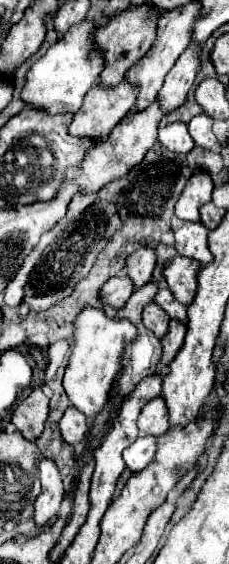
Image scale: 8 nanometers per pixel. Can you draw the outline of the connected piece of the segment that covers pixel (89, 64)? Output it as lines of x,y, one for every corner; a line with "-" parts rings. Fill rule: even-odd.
81,20
79,24
73,24
65,36
61,36
27,72
27,84
21,92
21,98
35,106
43,108
51,114
59,112
77,112
83,104
85,94
99,82
99,76
103,72
103,50
95,42
95,22
93,20

